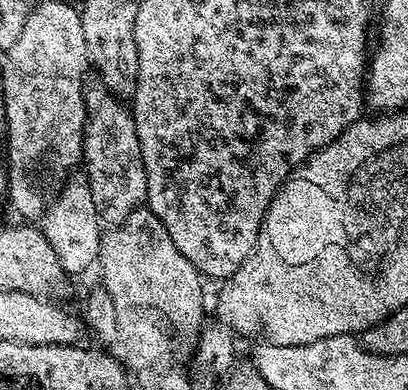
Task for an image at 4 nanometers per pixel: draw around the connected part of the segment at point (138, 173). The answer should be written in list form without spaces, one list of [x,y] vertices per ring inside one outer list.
[[[103,84],[89,85],[84,91],[84,103],[88,109],[88,122],[84,125],[84,156],[83,169],[90,184],[90,192],[94,196],[96,211],[100,213],[101,223],[109,227],[123,225],[130,216],[130,212],[141,209],[142,203],[148,196],[146,172],[142,164],[142,148],[138,144],[136,121],[132,119],[129,107],[124,106],[119,97],[108,90]]]

